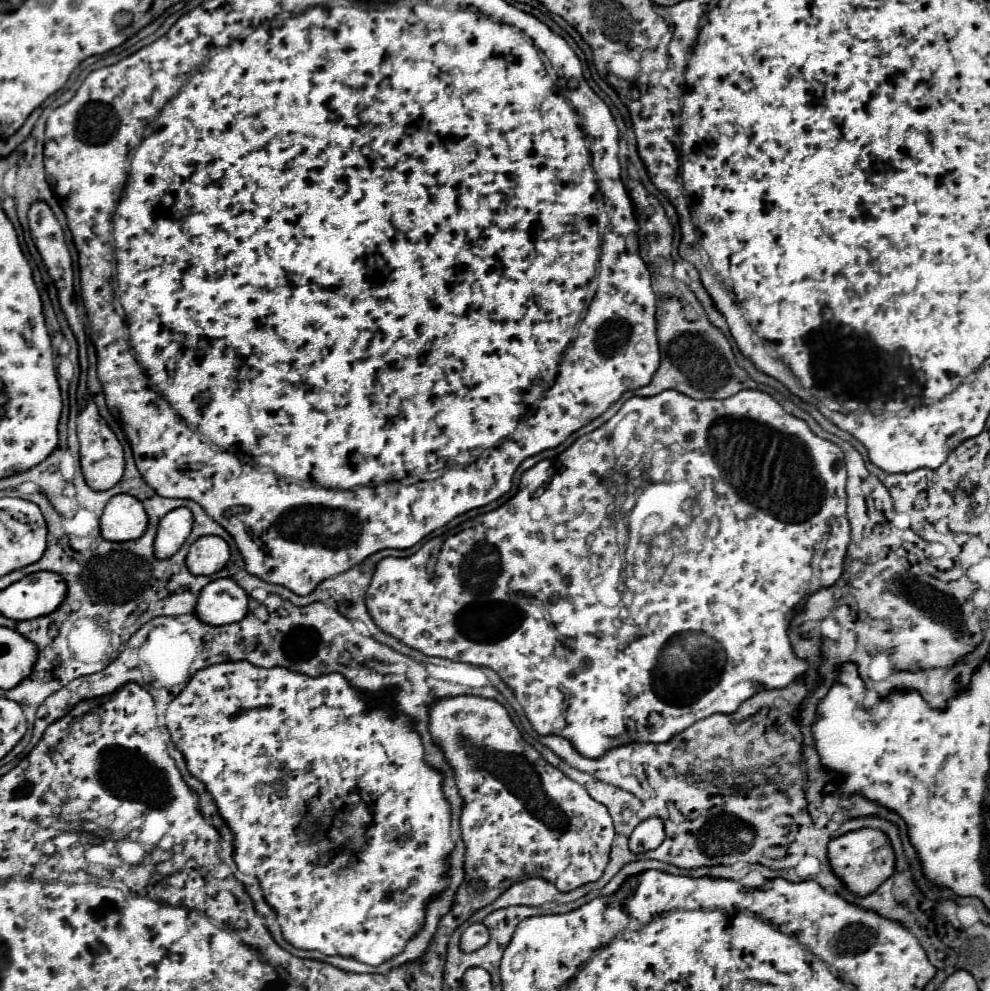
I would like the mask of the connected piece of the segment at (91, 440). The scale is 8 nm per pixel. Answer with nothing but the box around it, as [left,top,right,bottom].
[76,402,124,490]

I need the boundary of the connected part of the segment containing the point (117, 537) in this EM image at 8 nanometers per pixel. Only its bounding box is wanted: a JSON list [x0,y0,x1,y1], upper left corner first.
[100,494,148,542]

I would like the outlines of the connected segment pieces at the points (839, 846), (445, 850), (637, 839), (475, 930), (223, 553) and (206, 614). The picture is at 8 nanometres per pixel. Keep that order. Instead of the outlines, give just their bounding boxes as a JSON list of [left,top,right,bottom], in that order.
[[828,830,894,896],[166,660,454,966],[630,818,664,854],[460,922,488,952],[186,536,230,576],[194,578,248,626]]

